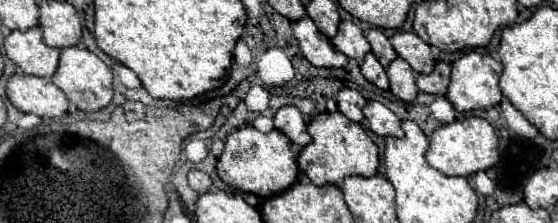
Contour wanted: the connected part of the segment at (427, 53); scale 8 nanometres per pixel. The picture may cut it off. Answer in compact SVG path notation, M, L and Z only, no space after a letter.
M398 32L392 38L392 46L398 52L400 58L404 58L414 72L418 74L430 74L434 70L434 56L430 46L414 32Z

